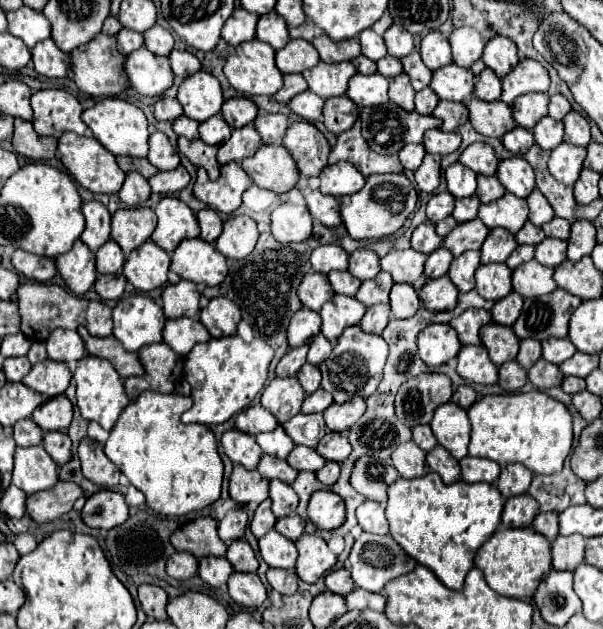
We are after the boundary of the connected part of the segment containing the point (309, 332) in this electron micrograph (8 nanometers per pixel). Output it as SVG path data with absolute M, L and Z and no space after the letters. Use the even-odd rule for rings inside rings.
M301 308L299 312L295 312L287 328L289 346L297 348L309 344L317 334L319 334L319 314L309 308Z

